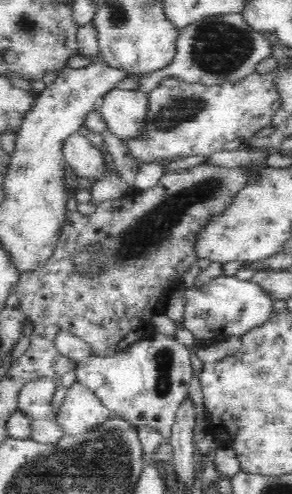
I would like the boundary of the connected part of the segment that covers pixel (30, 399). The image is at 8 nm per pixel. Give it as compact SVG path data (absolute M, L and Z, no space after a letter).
M39 377L29 379L20 386L17 393L17 409L24 417L32 420L53 420L52 398L56 391L57 379Z

